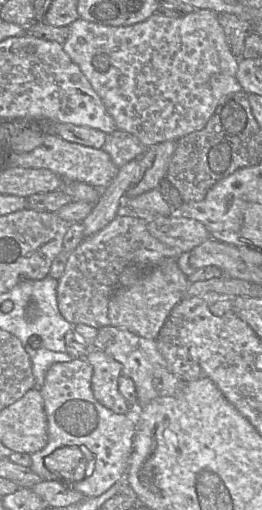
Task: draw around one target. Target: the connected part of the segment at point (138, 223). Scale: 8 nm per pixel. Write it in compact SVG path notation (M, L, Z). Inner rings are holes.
M120 215L96 234L86 237L68 257L65 270L58 280L57 305L61 315L72 325L86 324L95 328L110 325L108 304L119 285L119 278L128 266L153 266L168 257L178 257L182 252L154 238L147 229L147 220L137 216Z

